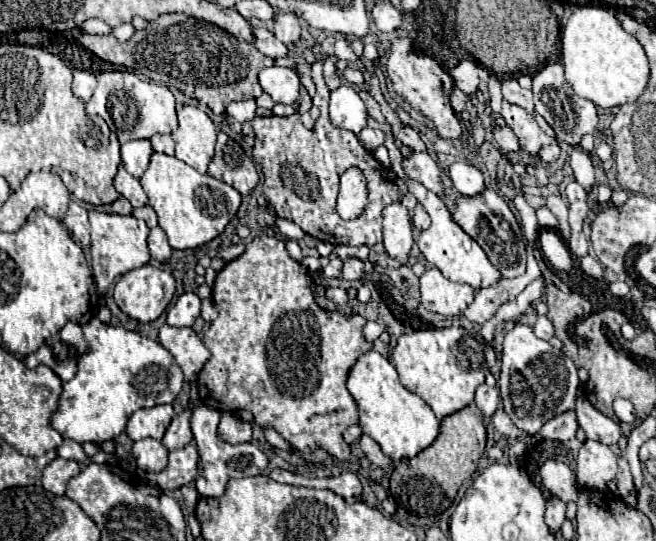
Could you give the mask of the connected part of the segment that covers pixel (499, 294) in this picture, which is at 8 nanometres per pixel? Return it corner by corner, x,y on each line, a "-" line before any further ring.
529,243
526,246
527,251
527,267
526,272
519,278
511,280
501,280
497,286
489,286
489,288
481,288
475,292
475,300
473,304
469,304
463,312
463,316
473,322
473,324
485,324
487,320
491,320
497,312
497,308
507,302
513,300
523,291
523,288
541,278
541,270
539,270
538,262
533,254
535,243

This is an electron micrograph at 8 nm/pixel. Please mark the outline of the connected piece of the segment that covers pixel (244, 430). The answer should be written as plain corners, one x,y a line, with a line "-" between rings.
221,412
219,436
229,444
251,442
251,424
245,422
245,420
239,420
231,412

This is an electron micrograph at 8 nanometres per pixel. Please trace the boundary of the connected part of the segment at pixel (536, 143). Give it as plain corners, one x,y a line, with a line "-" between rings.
503,102
503,110
501,110
501,116
505,118
507,126
513,128
515,136
519,138
519,144
521,144
521,150
531,154
531,156
537,156
539,150
547,144
553,142
553,138
549,138
535,122
533,114
529,114
527,110
515,106
515,104
509,104
509,102

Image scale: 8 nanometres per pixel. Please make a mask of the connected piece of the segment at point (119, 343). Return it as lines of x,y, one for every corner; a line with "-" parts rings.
97,318
89,320
81,328
83,328
83,336
87,340
87,352
83,356
79,356
77,374
69,382
63,382
63,392
59,394
57,410
49,418
51,426
63,438
71,438
79,444
83,444
83,442
103,444
107,440
117,438
125,430
127,420
133,412
137,412
141,408
151,408
155,404
171,404
179,396
183,382
185,382
183,370
179,368
175,358
161,344
153,342
151,338
139,336
131,330
125,330
121,326
103,324

